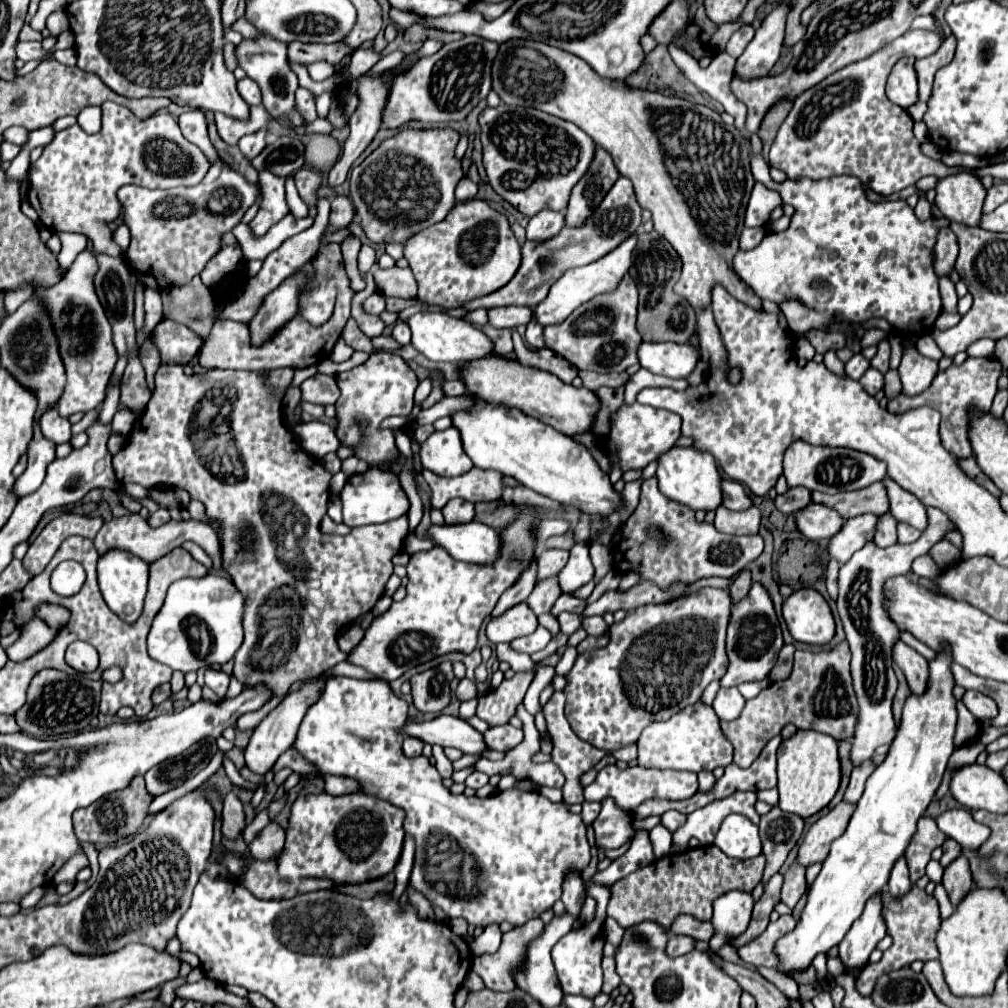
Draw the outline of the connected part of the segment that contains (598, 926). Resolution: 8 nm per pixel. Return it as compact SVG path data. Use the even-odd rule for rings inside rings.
M592 884L588 888L588 896L592 896L598 906L596 906L596 920L592 924L584 924L578 930L568 932L552 950L552 958L554 958L554 966L556 966L556 974L558 980L562 984L562 992L564 994L572 994L572 996L584 996L594 1000L600 992L602 992L602 946L604 946L604 936L602 936L602 924L606 918L606 904L610 900L610 886L608 884Z

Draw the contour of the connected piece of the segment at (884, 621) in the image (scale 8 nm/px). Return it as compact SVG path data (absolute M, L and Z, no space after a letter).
M938 508L928 510L928 528L914 544L894 544L888 548L876 546L876 542L866 542L842 568L838 576L838 614L844 624L846 640L852 650L852 686L858 700L858 720L852 738L850 760L854 766L870 760L874 750L882 744L890 744L896 732L896 722L892 714L892 700L896 694L896 676L892 670L892 646L898 640L898 628L884 606L884 586L888 578L906 576L914 558L928 554L928 550L944 538L944 534L954 528L944 512Z

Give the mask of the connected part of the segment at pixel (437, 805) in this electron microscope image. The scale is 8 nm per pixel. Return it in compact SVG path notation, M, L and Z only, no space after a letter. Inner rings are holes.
M338 676L338 678L330 678L330 682L326 682L326 686L322 688L322 694L320 698L308 706L306 710L306 716L298 728L298 734L296 734L296 740L292 744L294 750L298 750L316 770L318 774L336 774L336 776L348 776L348 778L354 778L356 782L360 782L360 792L362 794L372 794L380 800L386 800L394 806L400 806L404 812L406 812L406 818L404 818L404 830L408 836L414 838L416 842L416 860L414 860L414 868L412 868L412 874L410 874L410 886L414 890L418 890L420 894L424 894L428 898L428 902L436 908L442 908L442 912L448 916L448 918L464 918L468 924L474 924L474 926L482 926L486 928L488 924L500 924L500 922L510 922L512 926L522 926L524 922L532 920L532 918L538 918L544 910L550 910L554 906L554 902L562 896L562 884L564 884L564 878L568 872L582 872L588 864L590 864L590 842L588 842L588 836L586 836L586 824L584 820L578 816L578 814L572 814L566 810L566 806L560 802L560 804L554 804L550 802L548 798L544 798L540 792L536 790L518 790L518 788L510 788L502 790L497 794L492 794L488 798L478 798L478 796L472 796L472 798L466 798L464 794L452 794L444 784L442 784L442 776L438 774L436 766L430 764L430 760L426 756L414 756L414 758L408 758L404 756L402 752L402 740L404 740L404 734L402 734L402 728L406 724L406 718L408 718L408 702L402 700L400 696L394 694L394 690L390 688L388 682L384 680L358 680L358 678L348 678L348 676ZM432 834L446 834L446 836L452 836L458 846L462 850L468 850L472 856L474 856L474 862L426 862L426 844L428 844L428 838Z

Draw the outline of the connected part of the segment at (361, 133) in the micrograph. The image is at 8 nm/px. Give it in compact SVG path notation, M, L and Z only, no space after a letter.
M376 74L376 76L370 76L370 78L364 78L364 76L358 78L358 98L360 98L360 104L358 104L356 112L352 114L352 118L350 118L350 122L348 122L348 126L350 126L350 136L348 136L348 140L344 142L342 156L340 156L340 160L336 162L336 166L334 166L334 168L330 170L330 174L328 174L328 186L330 186L330 188L336 188L336 186L340 186L340 184L346 180L348 170L350 170L350 166L354 164L354 160L368 148L368 144L370 144L372 138L376 136L376 132L378 132L378 128L380 128L380 110L384 108L384 98L388 96L386 80L388 80L388 78L378 78L378 74Z

